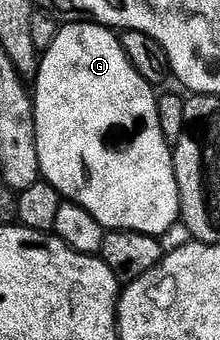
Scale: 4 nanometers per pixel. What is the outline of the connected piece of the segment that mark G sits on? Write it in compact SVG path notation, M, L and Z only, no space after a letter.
M72 20L72 22L67 26L67 24L61 25L58 36L54 36L54 44L50 44L50 48L43 51L42 57L40 59L40 69L36 72L36 77L34 79L34 85L36 85L36 90L34 86L34 113L36 115L36 147L38 148L38 164L40 165L40 173L42 175L43 181L49 182L49 184L60 193L61 199L67 200L69 202L74 202L80 205L90 212L91 216L94 216L95 220L98 220L99 224L104 226L105 231L110 230L133 230L134 232L142 232L143 234L150 234L153 236L159 236L166 232L166 228L170 228L175 222L181 221L180 217L180 193L178 192L178 180L176 179L176 169L172 163L172 156L174 153L173 147L168 144L167 140L163 136L162 124L159 123L159 104L157 102L158 94L157 91L152 87L149 82L142 80L142 76L138 76L138 72L134 68L134 64L130 64L130 60L126 56L126 52L122 48L119 37L109 27L101 26L98 22L93 22L91 20Z

